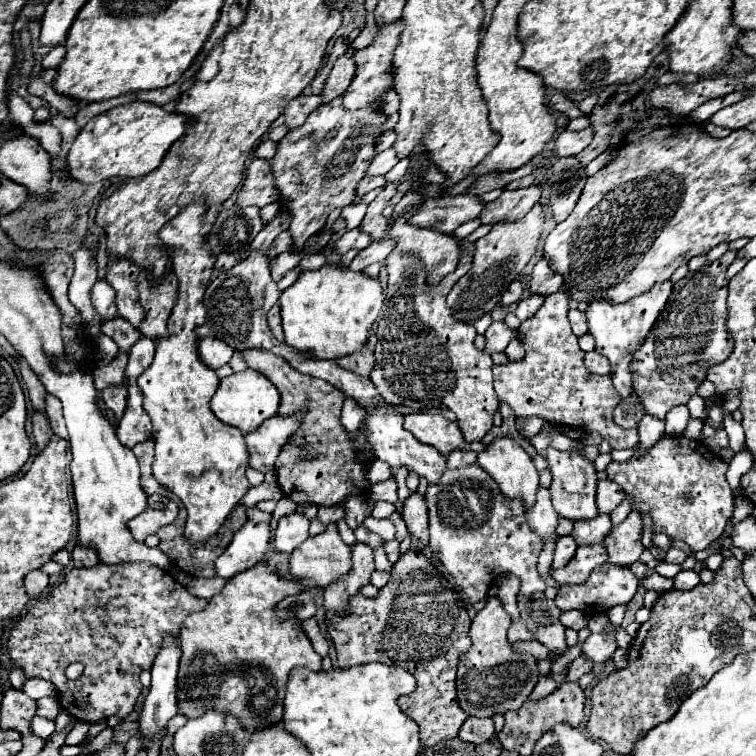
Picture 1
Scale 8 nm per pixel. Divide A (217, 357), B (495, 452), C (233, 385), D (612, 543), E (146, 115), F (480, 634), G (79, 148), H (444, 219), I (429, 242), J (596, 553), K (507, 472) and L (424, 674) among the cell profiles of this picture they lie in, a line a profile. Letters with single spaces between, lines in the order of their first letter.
A
B K
C
D
E G
F
H
I
J
L

